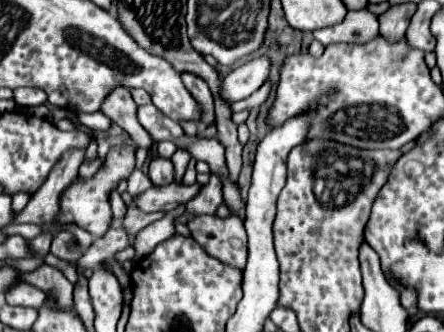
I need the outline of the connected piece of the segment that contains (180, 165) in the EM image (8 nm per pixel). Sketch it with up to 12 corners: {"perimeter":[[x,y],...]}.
{"perimeter":[[175,151],[171,161],[175,165],[175,183],[181,183],[189,153]]}

